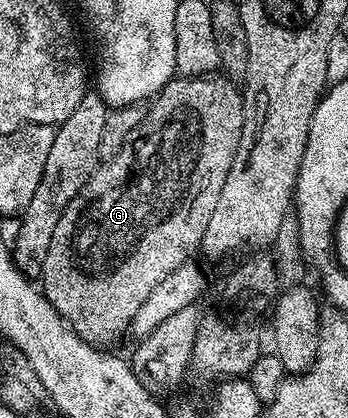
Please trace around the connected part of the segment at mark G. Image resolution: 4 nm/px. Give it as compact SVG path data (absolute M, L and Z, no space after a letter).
M222 74L178 76L168 81L147 107L144 122L140 122L140 126L136 126L136 130L132 130L132 134L124 142L122 149L112 159L99 163L97 170L90 176L90 181L80 190L80 194L76 198L72 198L68 210L64 210L64 214L60 214L60 222L56 222L56 231L52 234L48 255L44 258L40 291L48 303L62 315L70 331L79 336L85 344L106 346L102 344L112 343L117 336L125 337L132 318L136 318L136 310L140 310L140 306L144 306L148 294L152 294L152 290L156 290L156 285L164 282L164 278L168 278L168 274L172 274L172 270L176 270L176 266L187 264L193 257L190 255L201 249L204 230L208 230L212 210L216 210L216 201L220 198L221 188L224 187L224 178L228 178L228 170L236 158L236 150L240 146L242 137L246 106L239 85L237 88L234 84L237 83L233 79Z

